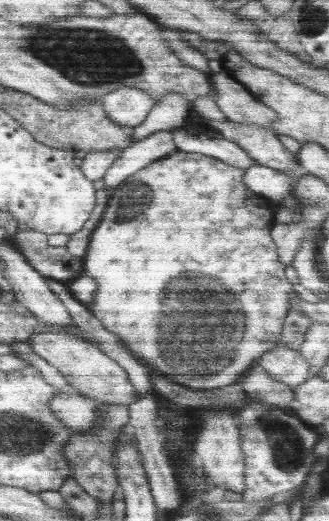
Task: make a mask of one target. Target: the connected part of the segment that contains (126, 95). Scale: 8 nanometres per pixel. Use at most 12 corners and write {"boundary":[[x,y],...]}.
{"boundary":[[118,88],[103,98],[120,126],[137,127],[153,109],[138,88]]}

